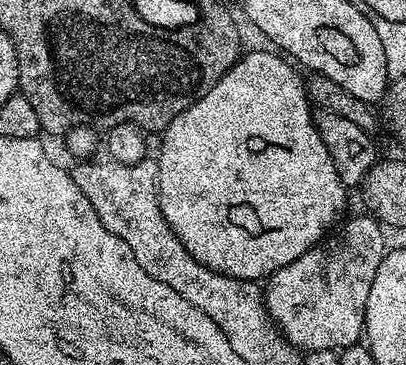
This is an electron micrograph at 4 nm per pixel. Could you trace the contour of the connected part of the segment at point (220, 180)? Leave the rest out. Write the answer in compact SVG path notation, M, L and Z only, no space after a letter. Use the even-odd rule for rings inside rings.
M243 52L238 62L200 100L192 102L187 109L180 111L180 115L176 115L176 119L172 119L172 123L168 123L160 137L162 150L156 154L160 211L168 227L172 227L172 231L180 239L180 243L184 243L187 251L200 263L204 263L204 267L225 277L259 283L265 282L276 271L280 271L280 267L288 267L288 263L300 259L300 255L313 249L343 220L342 212L346 209L348 193L348 186L342 182L336 171L336 163L332 163L332 155L328 155L328 147L324 147L324 139L320 139L316 113L309 95L306 94L303 74L285 56L274 53Z

